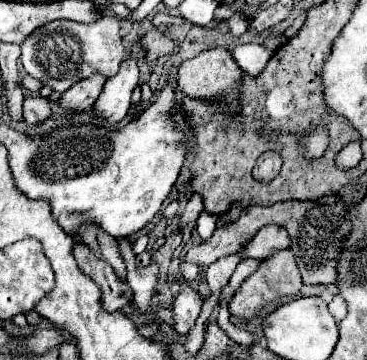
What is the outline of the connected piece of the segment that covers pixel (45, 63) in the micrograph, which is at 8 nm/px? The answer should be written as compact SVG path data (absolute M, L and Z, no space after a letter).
M104 17L104 19L100 19L96 23L88 23L88 25L86 23L76 23L76 21L52 21L52 23L46 23L44 27L38 27L32 33L32 55L24 57L24 47L20 45L20 49L22 49L20 61L28 59L28 63L30 63L30 67L26 67L28 75L32 75L42 85L48 85L52 91L58 91L58 93L64 93L68 87L72 87L72 83L78 83L78 79L86 79L88 75L94 75L94 73L100 73L104 77L112 77L112 75L118 73L120 65L128 57L128 49L122 43L118 23L120 21L116 17Z

